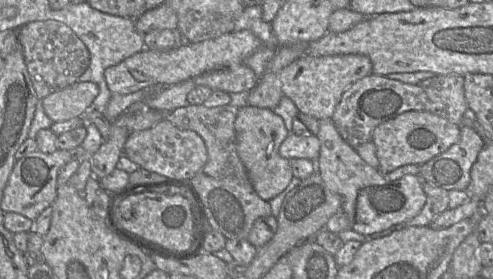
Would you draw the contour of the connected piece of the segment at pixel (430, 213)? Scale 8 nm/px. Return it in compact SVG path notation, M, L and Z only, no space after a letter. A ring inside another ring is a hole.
M422 181L422 187L426 196L422 210L415 217L393 225L394 231L411 226L428 226L436 216L449 208L449 191L426 181Z

